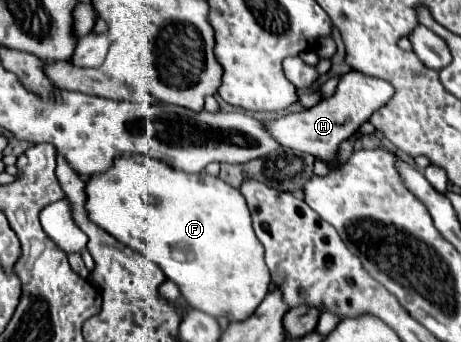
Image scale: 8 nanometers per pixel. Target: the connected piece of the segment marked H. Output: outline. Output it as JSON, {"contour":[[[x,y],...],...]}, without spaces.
{"contour":[[[350,70],[340,76],[332,98],[326,98],[302,112],[290,112],[276,120],[264,120],[262,124],[266,126],[266,130],[270,130],[270,134],[274,134],[274,138],[278,138],[282,146],[308,152],[322,160],[334,160],[338,144],[350,138],[362,122],[366,122],[380,106],[384,106],[392,98],[392,94],[394,88],[386,80]]]}

